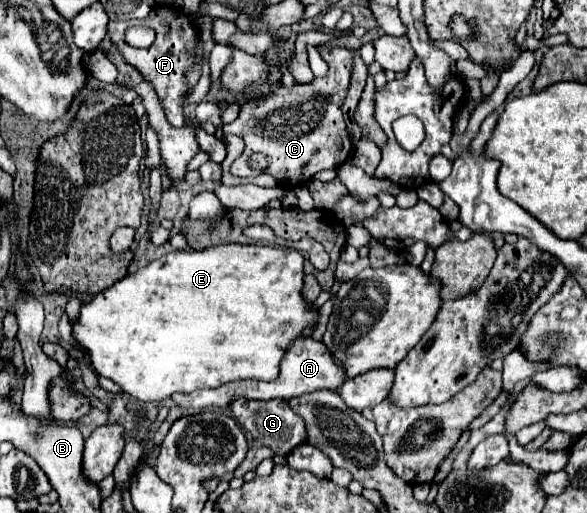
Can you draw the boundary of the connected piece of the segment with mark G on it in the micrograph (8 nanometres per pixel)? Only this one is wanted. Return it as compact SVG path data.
M237 399L237 403L233 403L231 411L233 411L235 419L253 435L253 439L257 439L265 447L271 447L275 451L275 455L285 457L297 445L307 441L307 429L305 429L303 419L297 413L293 413L291 407L281 399L271 399L267 403Z

